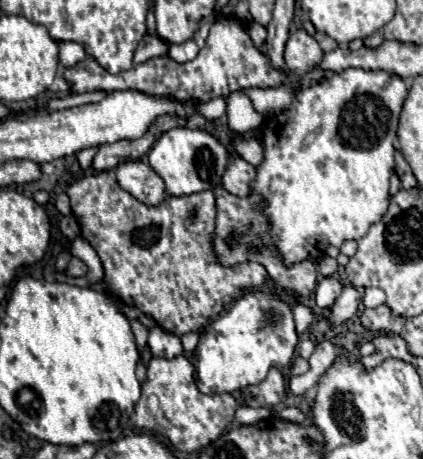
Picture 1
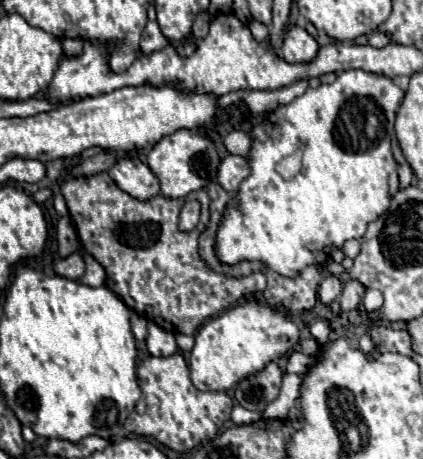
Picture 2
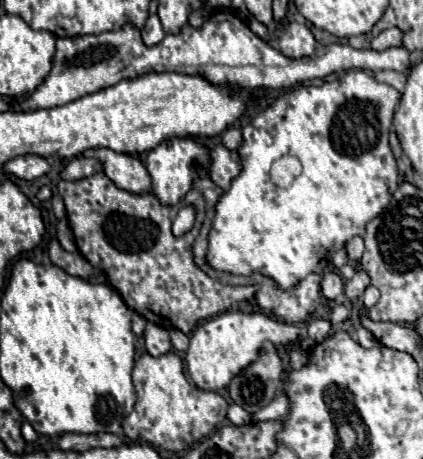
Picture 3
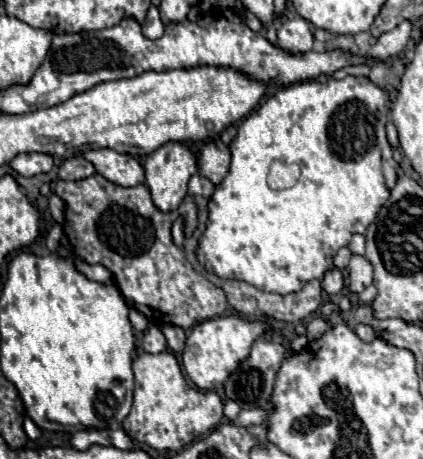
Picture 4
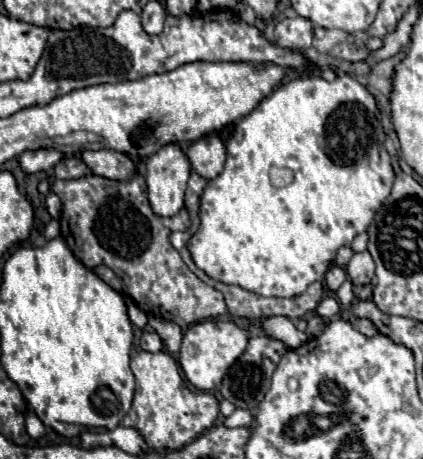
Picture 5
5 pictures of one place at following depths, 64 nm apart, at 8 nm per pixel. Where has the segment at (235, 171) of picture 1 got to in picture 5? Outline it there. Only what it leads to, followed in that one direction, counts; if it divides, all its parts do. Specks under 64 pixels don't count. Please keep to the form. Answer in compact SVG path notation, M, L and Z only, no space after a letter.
M212 134L196 140L188 150L186 150L192 168L206 180L214 180L222 170L224 170L224 160L226 160L226 148L224 142Z

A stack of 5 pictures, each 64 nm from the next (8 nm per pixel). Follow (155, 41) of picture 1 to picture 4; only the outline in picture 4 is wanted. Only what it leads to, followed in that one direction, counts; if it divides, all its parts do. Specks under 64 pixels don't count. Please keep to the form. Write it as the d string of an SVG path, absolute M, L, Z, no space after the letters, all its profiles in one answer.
M150 6L150 12L146 16L146 22L142 24L142 34L148 38L148 40L158 40L162 34L164 34L164 24L160 20L160 14L158 14L158 8Z

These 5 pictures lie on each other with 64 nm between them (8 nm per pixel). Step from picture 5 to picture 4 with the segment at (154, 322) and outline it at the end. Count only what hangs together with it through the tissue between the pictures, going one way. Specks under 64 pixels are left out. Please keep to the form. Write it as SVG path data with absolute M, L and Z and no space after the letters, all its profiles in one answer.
M166 324L166 326L160 326L160 330L164 332L164 336L168 340L168 348L172 352L182 352L184 350L184 346L186 346L186 334L184 334L182 328Z

